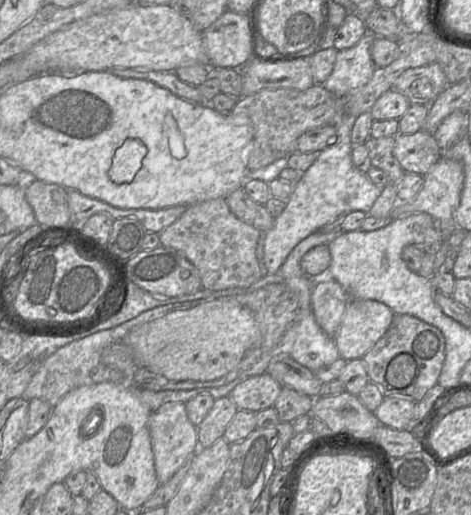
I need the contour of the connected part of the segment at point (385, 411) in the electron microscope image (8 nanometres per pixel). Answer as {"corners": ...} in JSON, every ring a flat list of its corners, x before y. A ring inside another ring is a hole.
{"corners":[[385,396,374,412,381,425,409,429,414,422,416,401,403,396]]}

